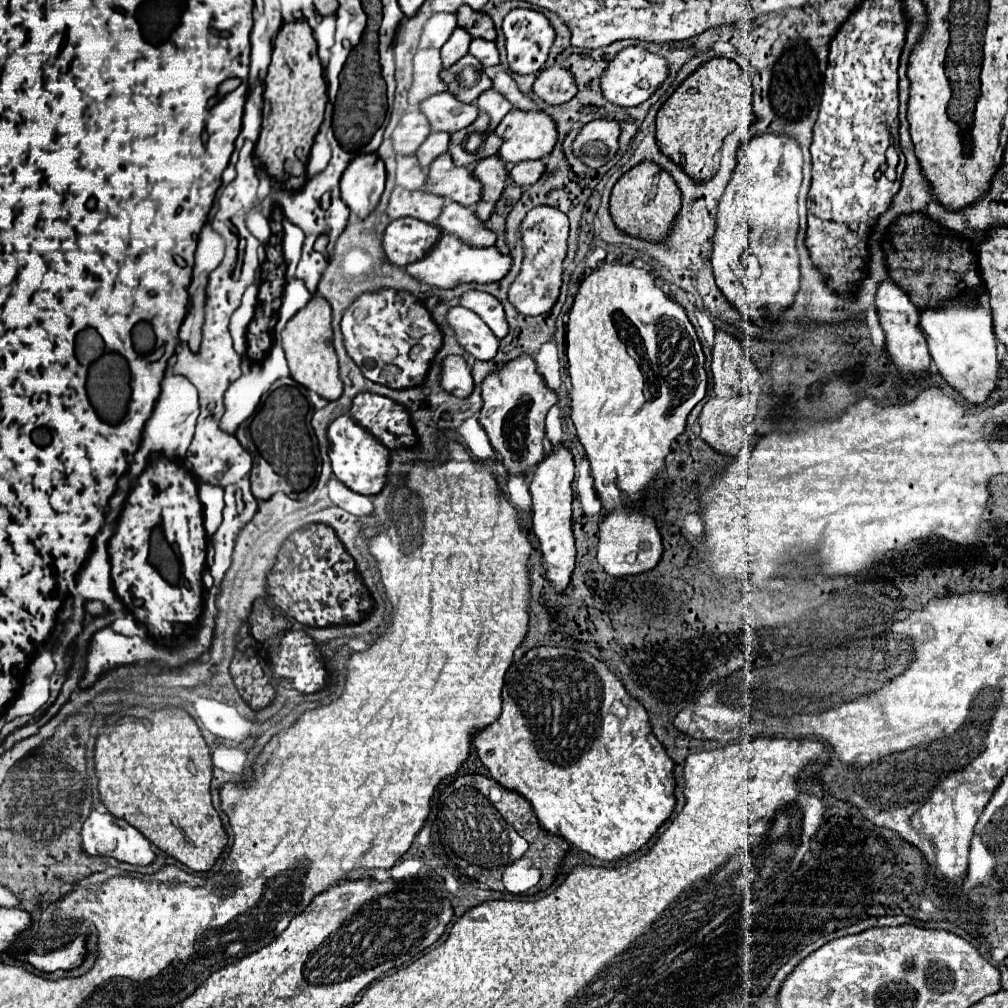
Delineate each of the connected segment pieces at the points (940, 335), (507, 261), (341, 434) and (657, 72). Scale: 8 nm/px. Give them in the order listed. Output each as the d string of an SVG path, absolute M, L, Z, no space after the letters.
M974 295L954 299L936 311L928 309L920 315L920 325L924 329L932 361L938 373L954 387L968 403L982 405L988 401L990 393L996 389L998 381L998 359L996 359L996 337L992 327L992 313L988 305L988 295Z
M442 235L440 241L434 245L430 253L426 253L420 261L406 267L406 271L420 279L422 283L428 283L432 287L440 289L454 289L460 283L492 283L500 281L512 267L512 257L502 255L498 247L472 247L464 243L462 239L454 235Z
M350 415L338 417L328 427L330 441L330 459L334 475L352 491L360 495L378 495L388 481L388 465L390 465L390 449L382 445L372 433L368 433L362 425L358 425Z
M628 47L616 55L616 59L608 65L608 71L604 71L602 79L602 93L608 101L622 105L622 107L634 107L644 103L668 77L668 61L656 53L650 53L646 47Z

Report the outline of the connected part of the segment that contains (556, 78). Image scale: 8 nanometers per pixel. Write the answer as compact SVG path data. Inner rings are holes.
M562 65L544 67L534 83L534 93L550 105L560 105L576 95L576 81Z

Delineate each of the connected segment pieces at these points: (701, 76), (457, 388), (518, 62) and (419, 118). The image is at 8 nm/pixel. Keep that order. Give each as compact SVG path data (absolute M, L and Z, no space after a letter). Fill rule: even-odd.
M710 59L694 71L662 105L656 117L656 141L660 151L684 169L696 183L712 179L720 167L722 141L740 125L746 105L746 127L756 119L752 107L750 77L730 59Z
M450 355L442 365L442 387L456 397L470 397L474 389L474 379L464 357Z
M512 9L504 17L502 31L504 31L504 37L506 37L510 69L520 73L520 75L538 73L544 67L544 63L548 59L548 51L550 51L550 47L554 43L554 37L556 37L554 27L546 19L546 15L540 13L540 11L534 11L534 9Z
M420 109L408 111L402 117L400 125L394 129L394 151L400 155L414 155L426 135L430 135L430 131L430 123L428 119L424 119L424 113Z

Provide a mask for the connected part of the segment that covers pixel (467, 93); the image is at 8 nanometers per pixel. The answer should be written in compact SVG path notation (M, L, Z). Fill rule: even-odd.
M466 55L452 67L442 69L440 79L448 85L448 91L456 99L464 103L472 103L478 99L480 93L484 93L484 89L492 87L492 81L482 69L484 69L482 63L474 59L474 55Z

